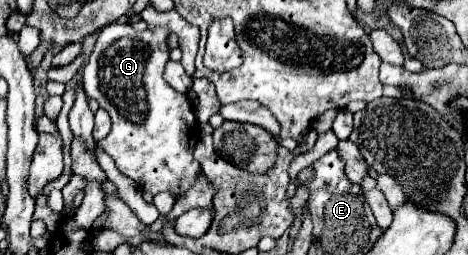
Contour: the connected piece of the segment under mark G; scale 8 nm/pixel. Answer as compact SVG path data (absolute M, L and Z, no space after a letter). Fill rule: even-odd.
M114 22L108 24L102 32L100 38L82 68L82 86L86 90L86 96L98 100L98 104L110 114L112 118L112 130L110 134L98 142L98 146L114 160L116 168L132 178L140 190L150 192L156 196L158 192L172 192L176 198L186 194L192 184L200 176L200 164L194 160L192 150L198 140L198 132L194 132L194 112L192 112L192 102L188 100L186 94L176 92L168 82L164 82L164 66L170 60L170 48L168 48L168 36L170 30L166 26L154 28L154 30L144 30L136 32L128 22Z

